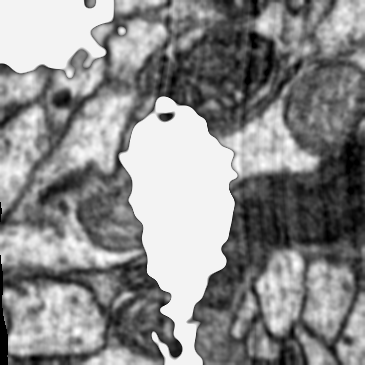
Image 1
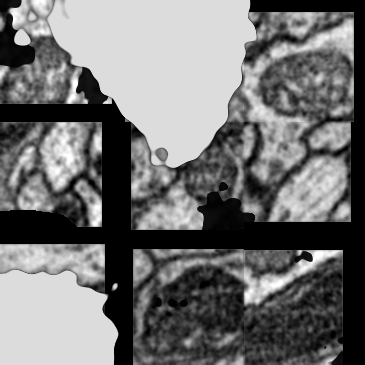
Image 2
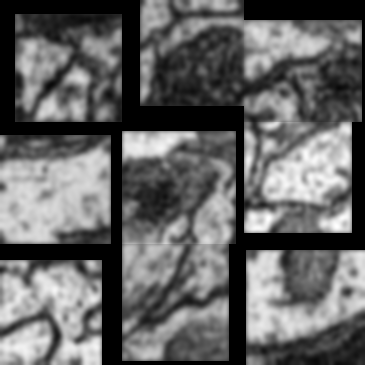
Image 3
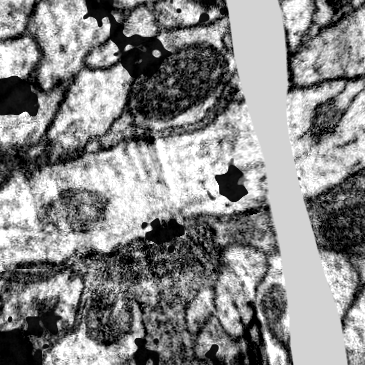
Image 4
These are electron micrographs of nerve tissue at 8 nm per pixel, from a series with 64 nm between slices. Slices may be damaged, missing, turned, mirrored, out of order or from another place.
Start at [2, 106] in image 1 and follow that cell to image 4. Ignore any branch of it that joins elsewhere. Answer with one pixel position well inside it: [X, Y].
[6, 65]

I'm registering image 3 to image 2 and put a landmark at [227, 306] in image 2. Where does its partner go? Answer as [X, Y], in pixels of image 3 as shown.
[243, 73]

